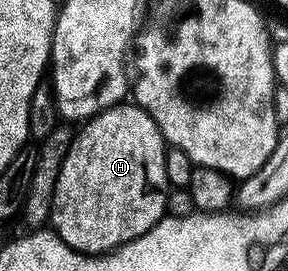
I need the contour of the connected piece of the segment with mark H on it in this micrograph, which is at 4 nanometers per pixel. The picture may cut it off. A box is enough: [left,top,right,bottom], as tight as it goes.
[49,103,168,253]

